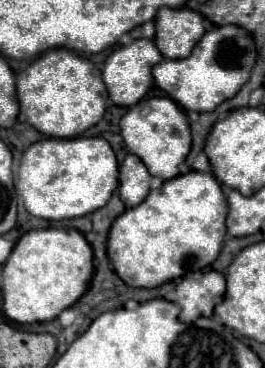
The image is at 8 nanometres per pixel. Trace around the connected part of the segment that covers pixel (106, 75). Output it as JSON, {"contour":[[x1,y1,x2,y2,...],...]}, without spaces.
{"contour":[[136,39,130,45,118,47,106,59,106,65,104,65,104,71,102,71,102,79,106,83,106,89,108,89,110,99,118,107,136,105,146,95,146,91,150,89,150,85,152,85,152,67,156,63,160,63,160,61,162,61,162,55,156,49,156,45,154,45,152,39]]}

